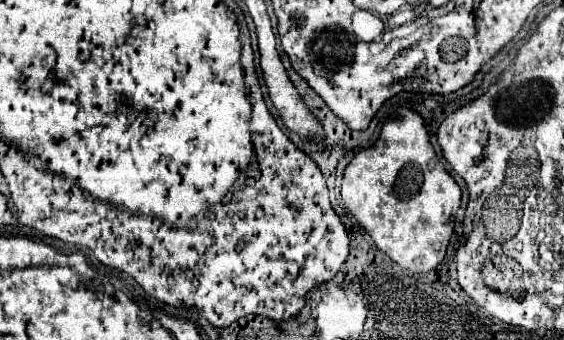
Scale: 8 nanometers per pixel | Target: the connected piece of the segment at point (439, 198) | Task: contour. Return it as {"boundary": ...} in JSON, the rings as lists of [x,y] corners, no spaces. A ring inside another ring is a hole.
{"boundary":[[[403,106],[395,115],[383,124],[377,142],[371,148],[357,152],[355,158],[347,164],[341,182],[341,200],[343,206],[355,216],[355,220],[367,228],[367,234],[373,238],[381,252],[387,252],[387,256],[405,270],[426,274],[431,272],[431,266],[441,264],[445,258],[453,230],[453,222],[449,220],[459,210],[461,188],[453,176],[443,170],[443,164],[439,162],[429,142],[427,128],[419,112]]]}

